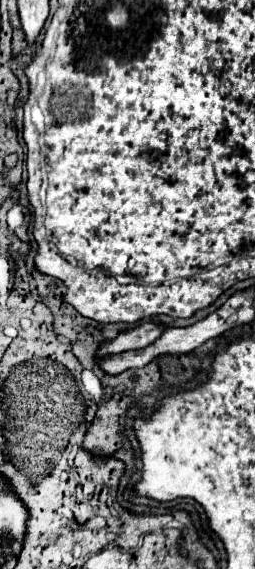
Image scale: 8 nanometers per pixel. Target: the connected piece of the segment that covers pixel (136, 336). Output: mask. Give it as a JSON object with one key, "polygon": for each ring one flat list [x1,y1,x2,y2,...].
{"polygon":[[143,323,139,327,133,327,129,331,121,331,117,335,117,339,105,343,105,347,101,347,101,351,97,355,113,355,113,353,123,353,129,349,141,349,147,347,151,343,155,343,163,331,167,327,165,325,157,325,157,323]]}

